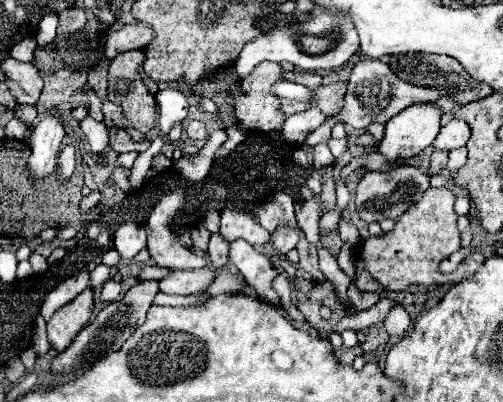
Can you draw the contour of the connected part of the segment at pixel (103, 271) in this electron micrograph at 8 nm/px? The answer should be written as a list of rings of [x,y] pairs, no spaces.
[[[97,265],[93,271],[89,271],[89,277],[91,277],[91,289],[97,289],[101,287],[111,275],[111,269],[107,265]]]

